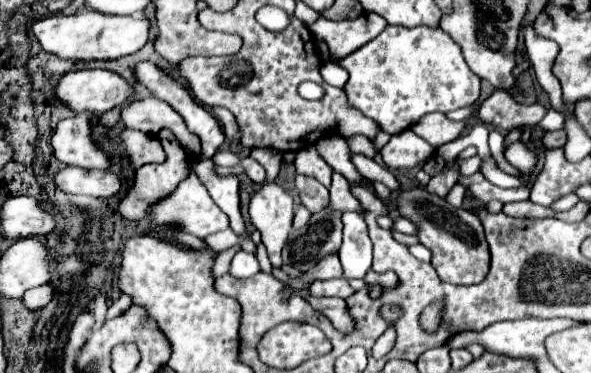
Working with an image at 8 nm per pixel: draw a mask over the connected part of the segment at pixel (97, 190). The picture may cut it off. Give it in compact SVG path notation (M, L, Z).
M68 166L56 174L56 184L68 194L88 194L100 198L112 198L122 188L122 178L106 170L84 170Z

